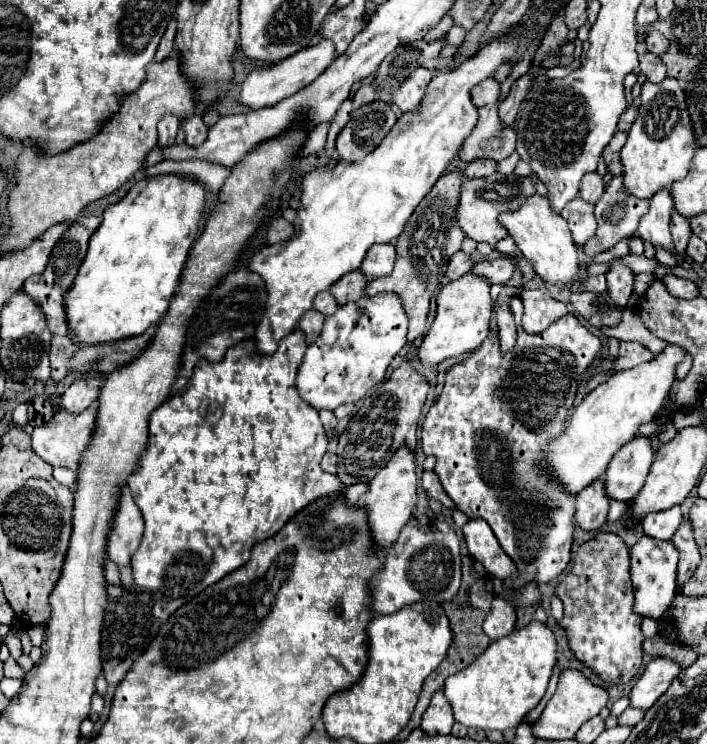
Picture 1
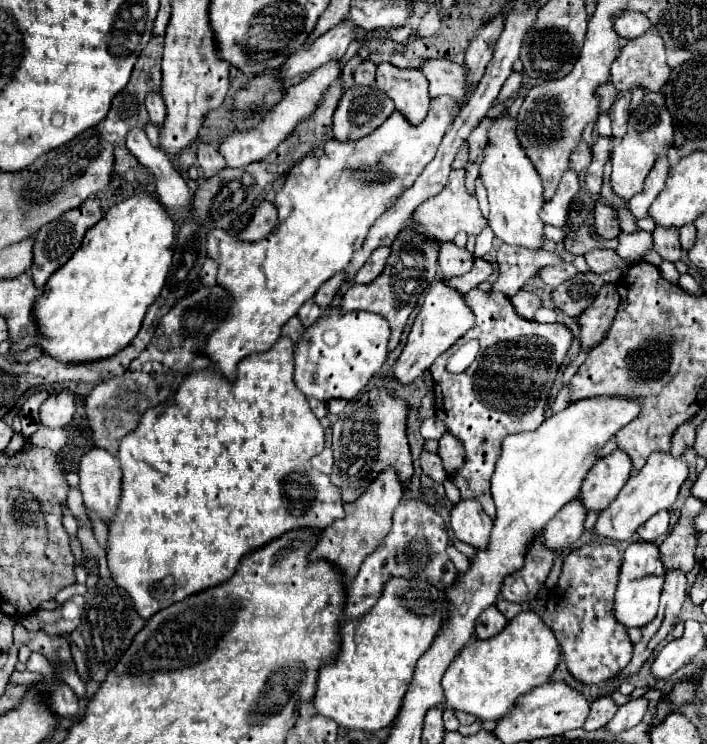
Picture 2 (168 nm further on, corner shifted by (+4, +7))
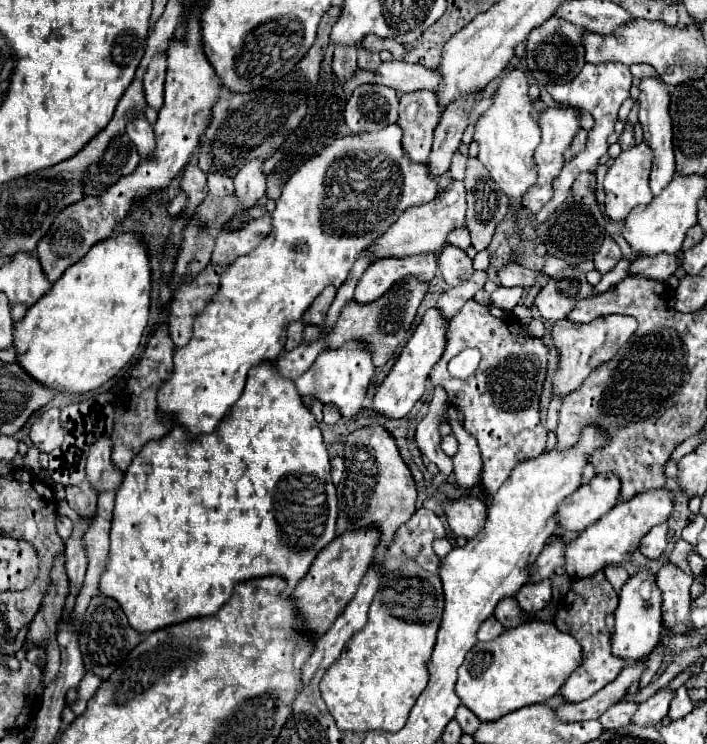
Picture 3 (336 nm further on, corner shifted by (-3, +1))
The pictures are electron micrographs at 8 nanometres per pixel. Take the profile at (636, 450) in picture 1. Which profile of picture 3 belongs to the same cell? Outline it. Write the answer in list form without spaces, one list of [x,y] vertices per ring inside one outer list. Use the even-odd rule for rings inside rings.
[[[598,474],[558,506],[558,526],[582,532],[598,522],[618,502],[618,496],[620,480],[614,474]]]

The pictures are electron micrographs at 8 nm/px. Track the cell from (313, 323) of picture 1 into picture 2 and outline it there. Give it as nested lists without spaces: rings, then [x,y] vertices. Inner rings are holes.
[[[294,316],[283,326],[281,335],[289,336],[293,342],[297,342],[303,332],[305,332],[305,326],[301,324],[301,320],[297,316]]]

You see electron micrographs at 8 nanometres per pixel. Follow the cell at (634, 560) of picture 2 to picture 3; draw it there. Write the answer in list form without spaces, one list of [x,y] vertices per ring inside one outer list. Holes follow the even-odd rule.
[[[648,570],[632,576],[620,590],[620,602],[614,612],[614,630],[612,630],[612,654],[622,660],[642,662],[646,660],[662,636],[662,618],[660,618],[662,594],[656,586],[656,576]]]

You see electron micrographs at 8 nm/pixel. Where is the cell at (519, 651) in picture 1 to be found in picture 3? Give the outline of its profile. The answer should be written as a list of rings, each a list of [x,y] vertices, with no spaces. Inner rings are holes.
[[[532,620],[504,630],[490,642],[478,642],[458,670],[456,694],[478,720],[492,722],[524,706],[544,704],[554,696],[566,678],[582,662],[582,650],[576,638],[558,630],[552,622]]]

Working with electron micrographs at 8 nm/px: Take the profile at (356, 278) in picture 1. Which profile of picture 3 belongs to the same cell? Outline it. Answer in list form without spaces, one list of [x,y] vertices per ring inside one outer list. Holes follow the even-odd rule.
[[[328,286],[326,290],[322,290],[322,294],[318,294],[318,298],[310,304],[306,314],[302,316],[302,324],[312,324],[312,326],[318,324],[322,328],[322,322],[326,320],[326,310],[330,308],[334,296],[336,296],[334,286]]]

